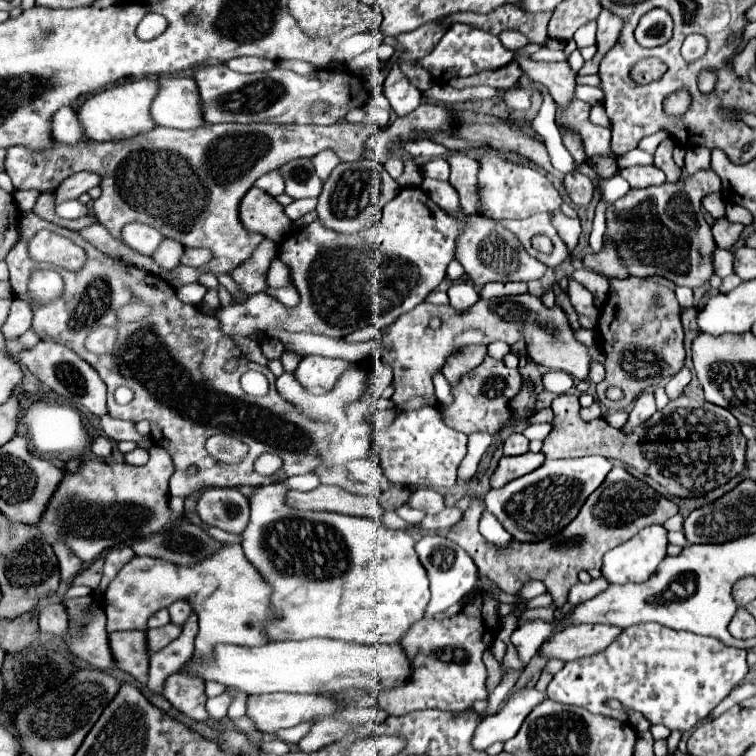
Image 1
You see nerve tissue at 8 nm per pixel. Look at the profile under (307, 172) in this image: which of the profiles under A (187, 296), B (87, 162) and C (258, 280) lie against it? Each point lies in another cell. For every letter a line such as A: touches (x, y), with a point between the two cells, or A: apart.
A: apart
B: touches (295, 159)
C: apart

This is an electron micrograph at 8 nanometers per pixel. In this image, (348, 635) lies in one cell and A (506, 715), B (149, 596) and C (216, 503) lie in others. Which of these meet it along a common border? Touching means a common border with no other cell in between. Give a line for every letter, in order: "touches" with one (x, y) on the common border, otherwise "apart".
A: apart
B: touches (267, 583)
C: touches (248, 516)

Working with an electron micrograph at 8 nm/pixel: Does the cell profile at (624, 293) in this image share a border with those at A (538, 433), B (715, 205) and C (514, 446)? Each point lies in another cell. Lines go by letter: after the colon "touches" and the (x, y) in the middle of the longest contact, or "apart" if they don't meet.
A: apart
B: apart
C: apart

